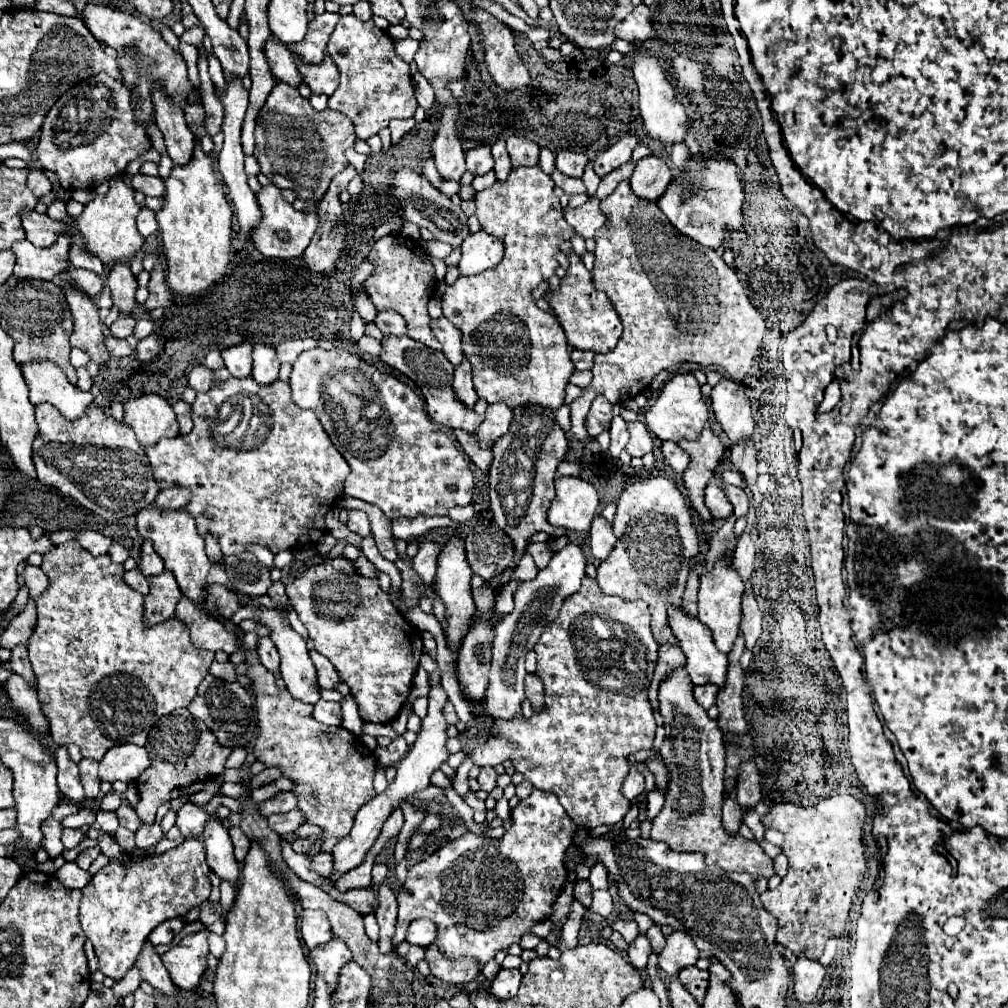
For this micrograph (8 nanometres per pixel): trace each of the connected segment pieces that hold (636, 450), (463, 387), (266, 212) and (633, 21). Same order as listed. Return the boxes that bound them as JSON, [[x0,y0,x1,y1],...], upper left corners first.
[[625,421,653,457],[453,361,477,409],[253,185,319,259],[617,5,651,43]]

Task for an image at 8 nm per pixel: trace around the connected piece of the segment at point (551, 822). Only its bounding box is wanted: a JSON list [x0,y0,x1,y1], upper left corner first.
[393,789,573,969]

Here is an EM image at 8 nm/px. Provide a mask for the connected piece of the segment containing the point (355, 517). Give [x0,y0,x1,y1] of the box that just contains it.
[347,509,371,537]

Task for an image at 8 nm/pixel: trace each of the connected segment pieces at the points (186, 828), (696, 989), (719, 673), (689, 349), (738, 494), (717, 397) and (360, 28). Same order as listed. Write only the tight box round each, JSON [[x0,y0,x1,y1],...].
[[177,803,231,839],[677,967,709,1003],[669,609,727,689],[587,181,765,403],[723,483,749,517],[711,377,755,443],[327,13,419,139]]

